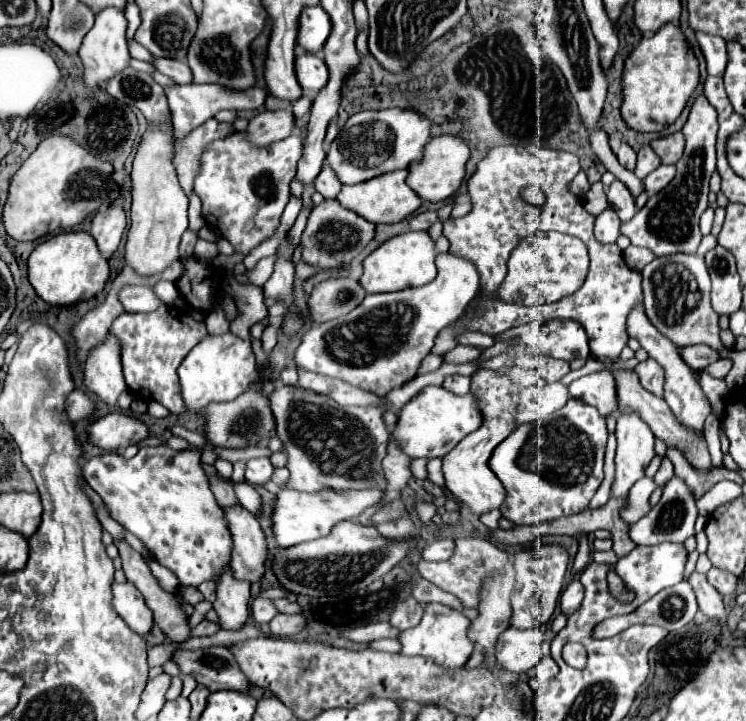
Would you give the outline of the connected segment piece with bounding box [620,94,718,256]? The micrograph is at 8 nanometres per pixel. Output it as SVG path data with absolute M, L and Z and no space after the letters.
M704 94L696 96L690 116L682 128L686 136L686 150L682 158L676 162L674 180L658 194L650 196L646 206L636 212L636 216L620 226L620 232L630 238L634 246L644 246L654 252L654 256L668 254L696 254L702 234L698 230L700 214L708 208L708 180L716 170L716 110L704 98Z

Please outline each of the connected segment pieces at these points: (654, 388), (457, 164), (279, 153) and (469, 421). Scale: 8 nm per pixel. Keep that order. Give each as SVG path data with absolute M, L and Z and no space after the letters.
M648 358L644 362L638 364L636 368L636 374L640 378L640 384L656 394L656 396L662 396L662 384L664 384L664 368L654 360L654 358Z
M450 134L432 138L428 142L428 146L424 148L424 158L420 158L420 162L412 162L412 166L408 166L406 184L426 202L442 202L460 188L468 156L470 156L470 150L462 138L450 136Z
M234 132L224 140L208 144L204 150L202 170L194 182L194 190L202 200L202 216L206 224L218 230L218 234L234 246L234 252L248 256L250 250L274 236L284 206L288 204L290 182L296 176L302 142L302 136L292 134L260 148L252 146L244 132Z
M426 386L404 408L400 408L392 438L396 446L410 458L442 458L448 454L466 434L474 432L482 424L482 414L472 394L456 396L442 386Z

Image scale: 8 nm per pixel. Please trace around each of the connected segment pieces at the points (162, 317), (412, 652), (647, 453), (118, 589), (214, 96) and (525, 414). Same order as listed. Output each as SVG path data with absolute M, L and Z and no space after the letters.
M162 306L148 314L124 312L114 320L110 332L120 340L124 378L130 392L146 402L160 402L172 414L184 412L184 400L180 398L176 370L184 356L196 346L196 342L200 342L208 334L204 322L194 320L188 312L174 306Z
M430 602L430 604L422 604L422 620L418 626L400 632L400 644L402 644L402 654L406 656L430 656L436 660L436 664L444 666L444 668L460 668L468 662L474 646L472 640L468 638L468 626L470 620L458 612L452 610L448 606Z
M620 412L616 420L616 440L616 480L612 484L612 496L624 498L654 458L656 438L638 414Z
M130 582L112 584L112 592L114 592L114 610L116 614L140 636L146 636L152 626L154 626L154 618L152 618L152 610L146 606L142 594L136 590L136 586L132 586Z
M186 84L186 86L172 86L166 88L168 106L172 112L172 124L176 138L186 138L196 126L204 124L208 118L214 118L220 110L256 110L264 104L268 92L264 88L252 86L248 90L224 90L224 86L216 84Z
M562 382L530 386L520 392L518 406L514 412L516 424L548 420L556 410L560 410L568 400L568 386Z

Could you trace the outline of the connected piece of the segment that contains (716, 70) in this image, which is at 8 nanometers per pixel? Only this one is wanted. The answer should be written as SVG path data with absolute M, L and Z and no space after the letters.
M696 32L696 40L698 40L698 46L706 58L708 74L722 76L726 70L726 62L728 62L726 42L722 38L716 38L716 36L704 34L704 32Z

